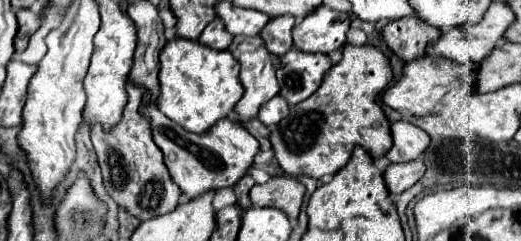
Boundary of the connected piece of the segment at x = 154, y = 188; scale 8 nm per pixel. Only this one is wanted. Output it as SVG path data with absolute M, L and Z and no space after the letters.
M129 82L127 86L129 92L129 102L125 106L123 120L111 130L103 132L99 126L91 130L91 140L95 146L95 152L99 156L99 166L103 172L103 182L107 194L123 206L131 216L143 220L163 216L167 212L173 212L179 206L179 188L171 180L163 154L155 146L149 130L149 122L139 114L143 92Z

